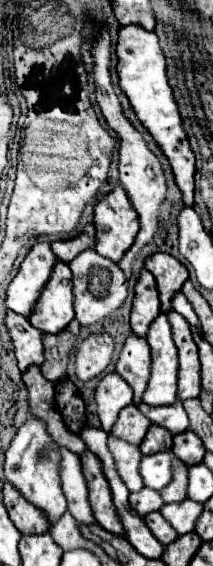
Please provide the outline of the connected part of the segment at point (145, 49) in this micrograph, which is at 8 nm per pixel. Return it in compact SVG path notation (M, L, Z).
M123 26L119 30L117 56L119 56L117 74L119 74L121 90L127 94L141 124L151 132L155 142L161 146L163 154L169 158L177 186L183 192L185 204L193 206L193 202L195 202L195 198L193 198L195 196L195 154L189 144L187 132L183 130L183 120L179 114L177 100L173 96L173 88L169 86L167 60L165 60L165 54L163 54L157 34L147 32L141 26Z

